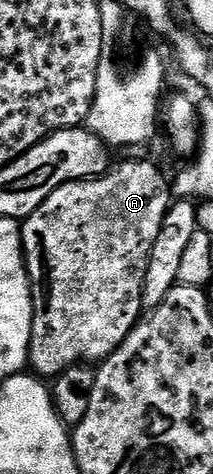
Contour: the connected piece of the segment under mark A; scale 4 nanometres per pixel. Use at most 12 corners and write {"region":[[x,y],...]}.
{"region":[[170,181],[57,184],[20,238],[28,363],[99,363],[142,316]]}

